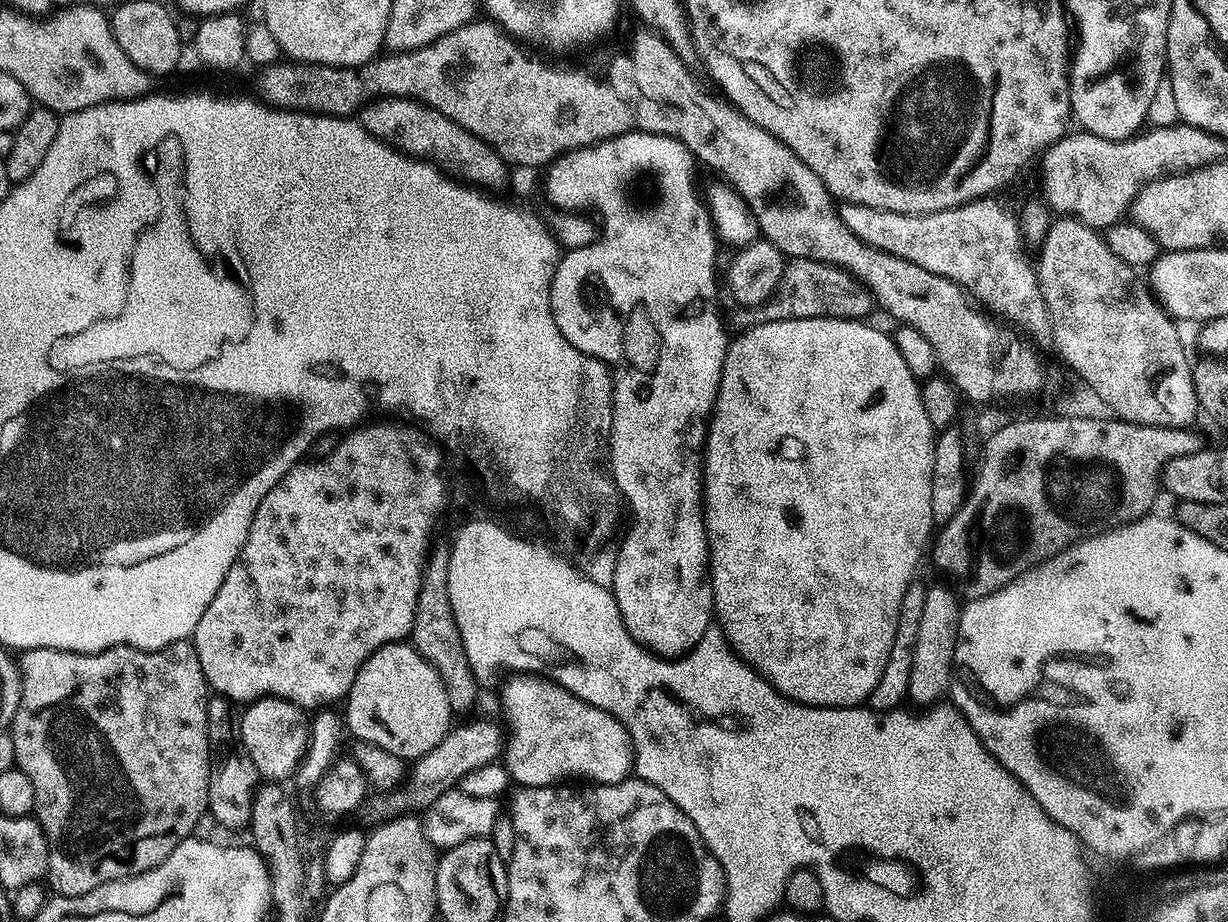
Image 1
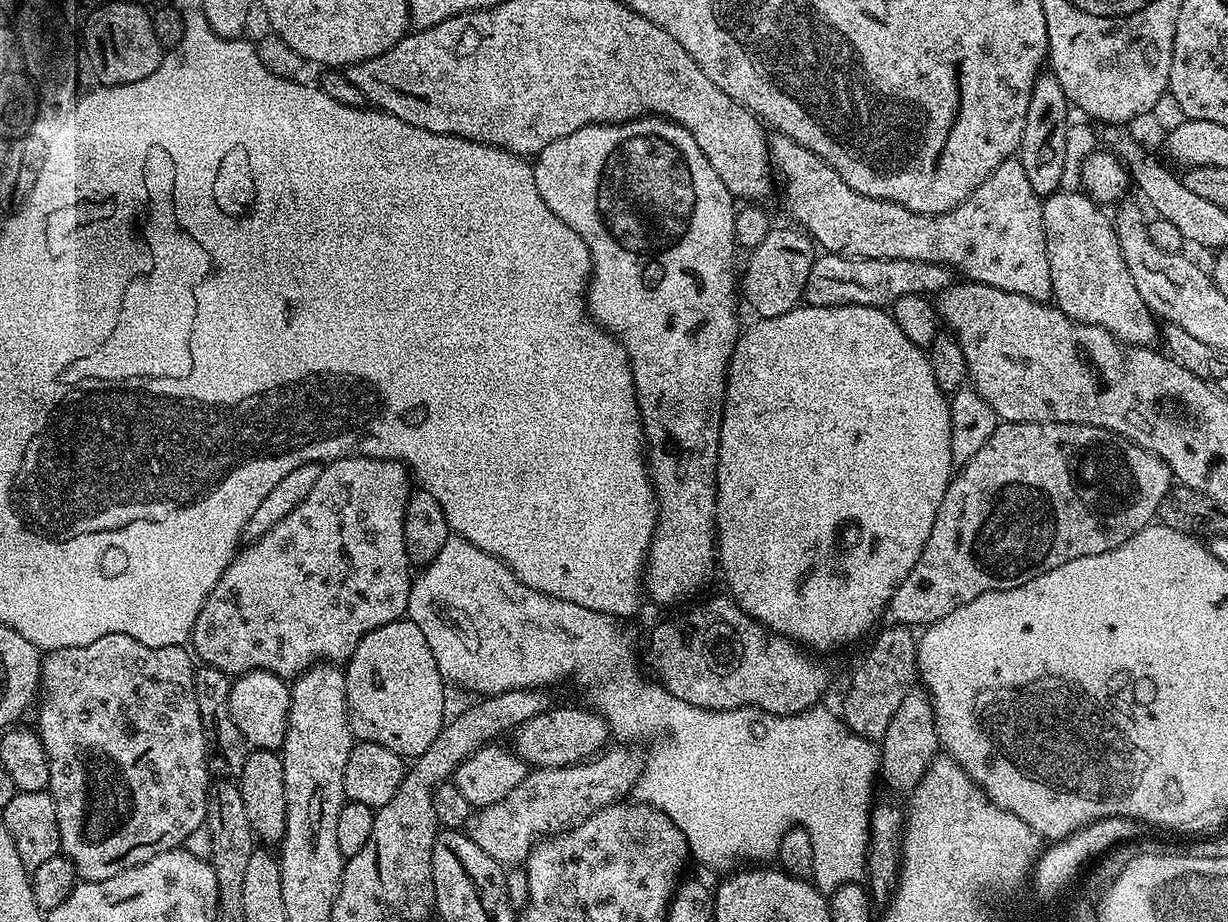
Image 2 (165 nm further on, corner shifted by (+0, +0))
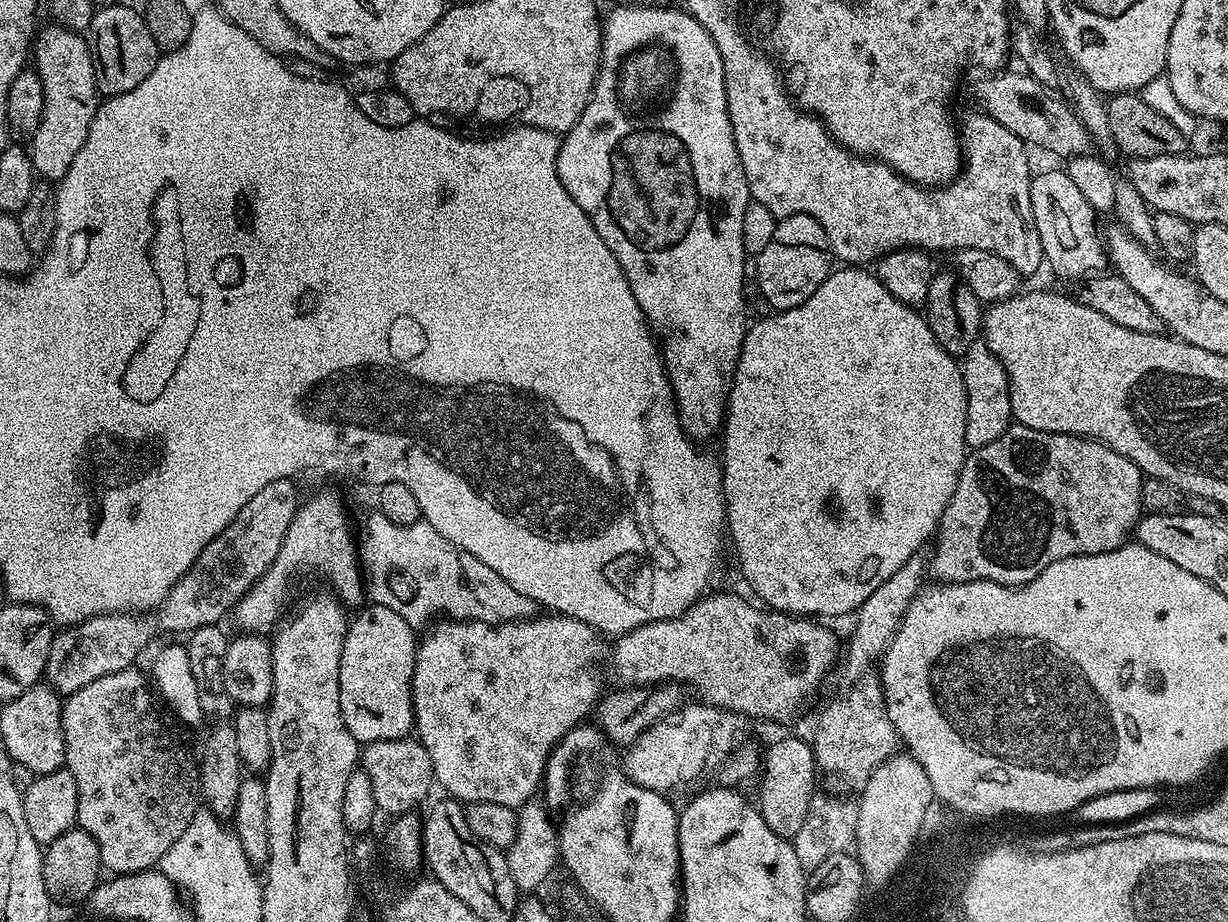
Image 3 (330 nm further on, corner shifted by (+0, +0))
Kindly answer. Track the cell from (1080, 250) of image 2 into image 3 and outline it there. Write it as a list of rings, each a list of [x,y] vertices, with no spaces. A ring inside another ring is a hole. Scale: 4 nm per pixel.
[[[1037,171],[1030,186],[1030,206],[1034,206],[1034,222],[1038,226],[1047,267],[1052,267],[1054,275],[1079,281],[1103,269],[1100,267],[1106,264],[1106,244],[1102,232],[1096,229],[1098,212],[1074,186],[1067,171]]]

